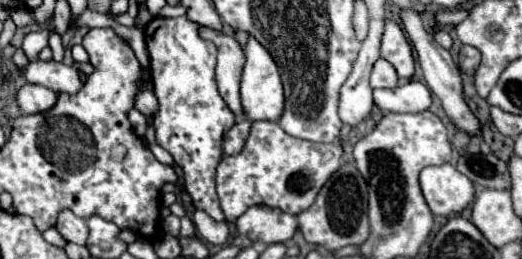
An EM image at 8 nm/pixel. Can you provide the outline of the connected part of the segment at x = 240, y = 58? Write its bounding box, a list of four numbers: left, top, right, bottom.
[200,29,244,115]

